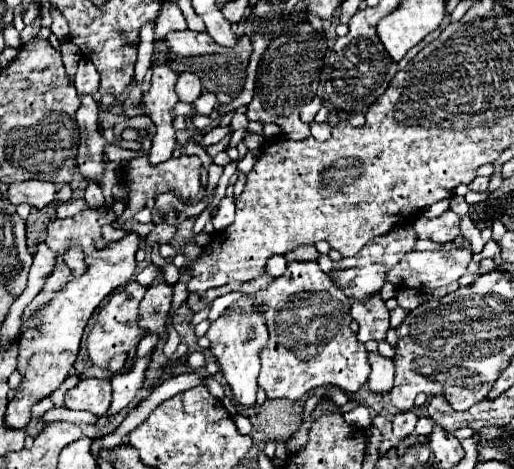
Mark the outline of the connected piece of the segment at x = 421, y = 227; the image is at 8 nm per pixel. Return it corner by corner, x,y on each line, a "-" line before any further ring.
447,209
443,215
433,217
433,219
419,217
413,223
413,229
417,231
419,239
431,239
437,243
453,241
459,235
459,215

